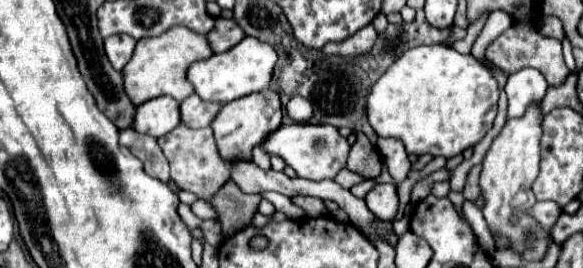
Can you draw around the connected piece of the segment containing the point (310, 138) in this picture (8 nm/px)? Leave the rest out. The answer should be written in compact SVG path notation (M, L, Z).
M311 123L281 125L279 129L275 129L265 137L261 147L269 155L281 157L291 169L295 169L297 177L313 181L333 179L347 165L347 155L349 155L347 139L333 125L311 125Z

